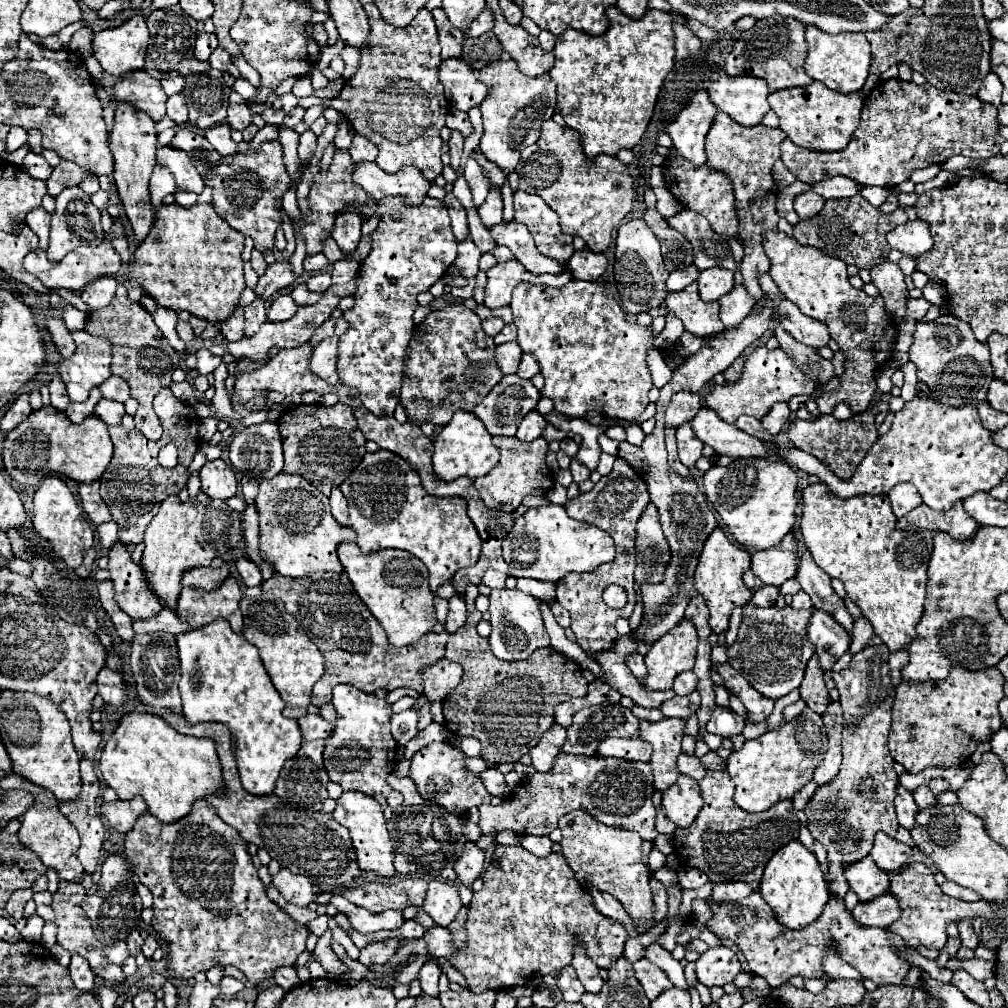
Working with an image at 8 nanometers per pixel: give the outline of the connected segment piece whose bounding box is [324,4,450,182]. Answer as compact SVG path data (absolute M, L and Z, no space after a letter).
M366 4L364 10L370 22L370 34L366 38L366 48L362 48L358 70L336 98L324 100L324 106L344 114L360 136L376 144L376 164L384 172L416 166L426 180L434 182L442 172L440 130L444 128L450 108L438 80L442 58L434 18L422 8L410 26L390 28L390 24L380 18L374 4Z

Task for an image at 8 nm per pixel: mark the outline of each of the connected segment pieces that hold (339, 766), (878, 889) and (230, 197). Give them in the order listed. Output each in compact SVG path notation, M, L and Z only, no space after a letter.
M338 684L334 688L332 704L336 710L336 724L324 748L324 768L330 780L340 784L344 792L358 790L368 796L382 794L390 806L400 806L402 794L392 790L386 782L396 762L396 740L390 734L390 704L386 704L382 698L376 698L374 694L364 694L358 688L346 684Z
M866 856L858 864L852 864L850 868L846 868L844 876L850 884L850 890L856 892L860 902L870 902L870 900L886 894L886 888L890 884L888 874L882 872L874 864L872 856Z
M278 140L264 142L258 150L222 158L218 166L210 168L210 178L206 178L204 184L212 188L212 206L216 214L226 220L232 230L250 236L254 240L254 248L260 252L274 248L276 230L282 226L280 200L294 184L294 178L284 166L284 152Z

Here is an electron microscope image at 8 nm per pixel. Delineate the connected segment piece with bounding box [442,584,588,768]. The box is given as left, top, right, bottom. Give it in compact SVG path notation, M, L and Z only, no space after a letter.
M468 584L466 596L464 596L464 602L468 606L468 620L446 642L446 658L460 664L464 674L462 674L462 682L442 702L442 712L444 712L444 726L450 732L458 736L474 736L480 740L482 744L480 758L488 764L488 768L494 768L504 762L518 762L524 754L528 754L528 750L538 744L540 736L554 724L554 708L564 700L586 696L588 680L582 676L582 670L576 662L568 660L566 656L562 656L552 648L540 648L530 658L520 662L498 660L490 652L488 638L482 638L476 632L476 622L470 618L470 602L474 602L478 594L480 594L478 588L474 584Z

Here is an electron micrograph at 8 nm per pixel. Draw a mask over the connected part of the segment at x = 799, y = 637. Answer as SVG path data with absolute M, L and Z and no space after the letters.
M754 604L744 606L742 624L738 628L736 642L728 648L728 664L738 670L754 690L764 698L778 700L790 690L798 688L808 660L814 654L814 644L806 636L812 610L794 610L790 606L758 608Z

